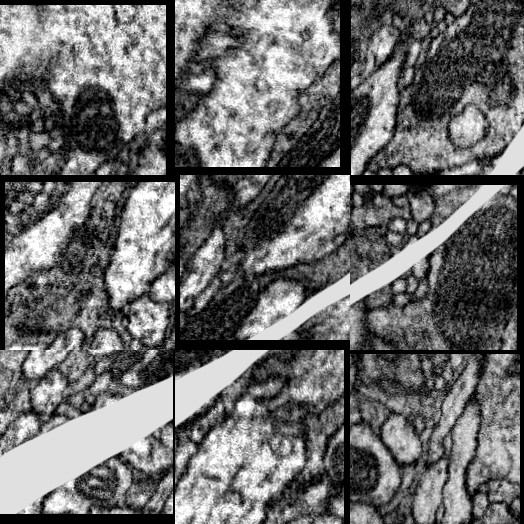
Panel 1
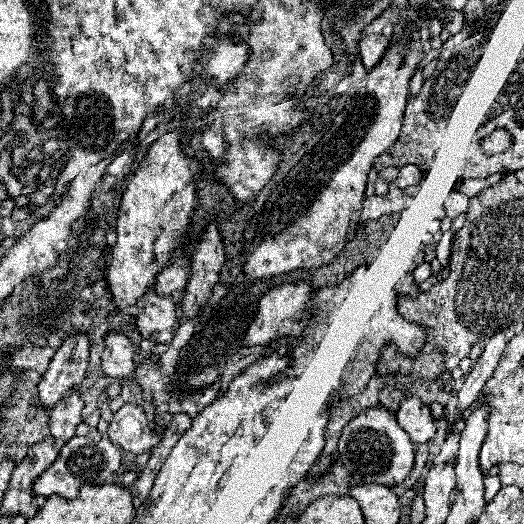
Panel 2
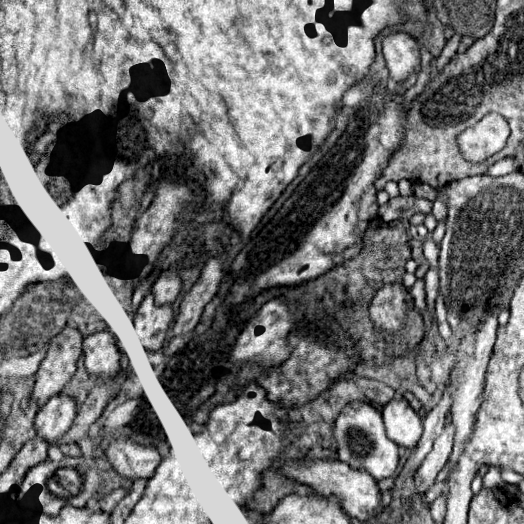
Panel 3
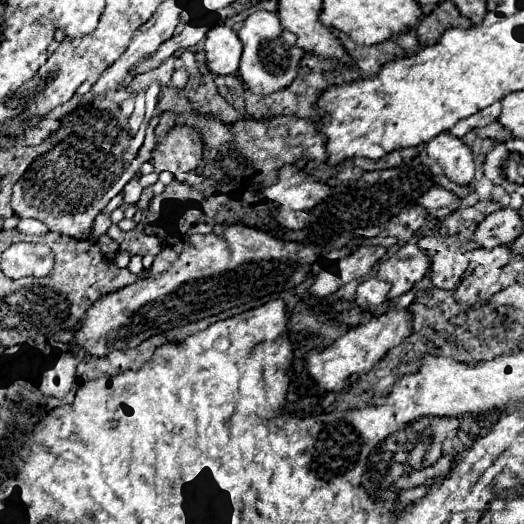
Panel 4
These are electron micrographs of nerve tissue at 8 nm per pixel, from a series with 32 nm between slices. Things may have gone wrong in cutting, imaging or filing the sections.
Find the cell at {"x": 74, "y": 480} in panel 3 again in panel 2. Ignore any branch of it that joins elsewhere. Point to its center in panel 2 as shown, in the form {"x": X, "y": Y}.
{"x": 80, "y": 463}

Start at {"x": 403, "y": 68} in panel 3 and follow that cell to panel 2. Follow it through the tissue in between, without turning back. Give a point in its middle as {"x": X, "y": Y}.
{"x": 371, "y": 48}

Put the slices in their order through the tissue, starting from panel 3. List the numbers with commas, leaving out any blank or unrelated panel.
3, 4, 1, 2

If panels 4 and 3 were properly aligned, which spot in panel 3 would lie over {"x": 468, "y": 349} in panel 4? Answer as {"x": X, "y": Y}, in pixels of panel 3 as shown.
{"x": 38, "y": 297}

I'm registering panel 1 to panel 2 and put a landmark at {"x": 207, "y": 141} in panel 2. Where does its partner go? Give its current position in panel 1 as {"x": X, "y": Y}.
{"x": 195, "y": 134}

